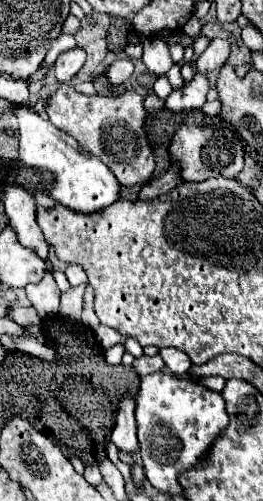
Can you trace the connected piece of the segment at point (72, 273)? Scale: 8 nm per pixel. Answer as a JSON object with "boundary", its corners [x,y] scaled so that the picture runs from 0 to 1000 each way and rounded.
{"boundary":[[[259,529],[251,553],[259,553],[259,565],[266,565],[274,573],[297,573],[297,569],[327,565],[327,545],[319,545],[319,537],[312,537],[304,529]]]}

